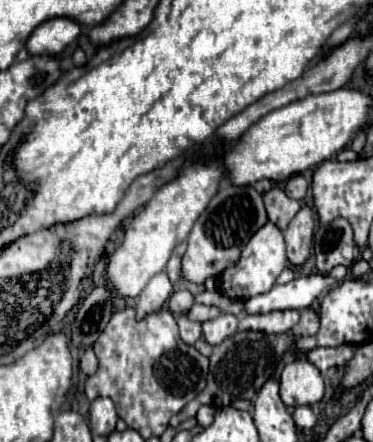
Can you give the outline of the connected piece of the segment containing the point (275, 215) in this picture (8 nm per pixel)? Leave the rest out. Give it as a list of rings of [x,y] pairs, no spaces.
[[[273,187],[271,191],[267,191],[263,195],[263,201],[265,201],[265,209],[267,209],[267,215],[269,215],[269,221],[273,221],[281,231],[287,229],[291,219],[301,209],[301,203],[297,203],[295,199],[289,199],[285,195],[285,191],[279,189],[279,187]]]

